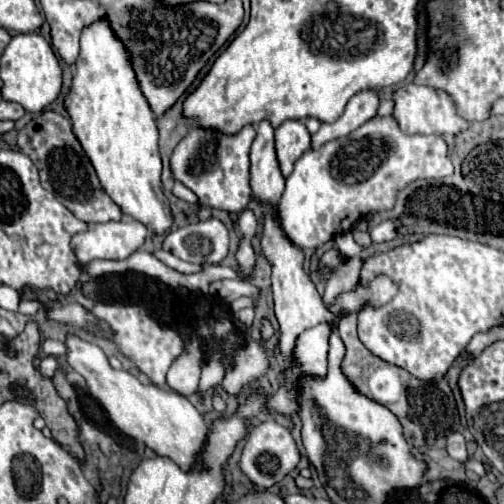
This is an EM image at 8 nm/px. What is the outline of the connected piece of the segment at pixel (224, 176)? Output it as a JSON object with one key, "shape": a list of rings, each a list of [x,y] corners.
{"shape":[[[193,124],[189,134],[177,144],[171,154],[171,176],[191,188],[203,206],[225,212],[243,212],[253,196],[249,184],[249,150],[255,138],[251,124],[243,126],[237,134],[223,134],[213,128]]]}

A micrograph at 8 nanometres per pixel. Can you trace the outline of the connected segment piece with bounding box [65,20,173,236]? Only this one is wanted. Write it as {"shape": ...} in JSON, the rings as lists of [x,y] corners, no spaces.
{"shape":[[[99,20],[91,26],[87,26],[81,34],[81,54],[75,64],[77,72],[73,76],[71,92],[65,98],[65,108],[71,116],[73,130],[89,156],[101,186],[109,194],[109,198],[121,208],[123,214],[143,222],[153,236],[165,234],[173,226],[173,214],[169,208],[169,200],[161,186],[161,158],[157,148],[157,124],[153,118],[153,112],[141,94],[141,88],[137,84],[135,72],[131,68],[131,56],[125,50],[125,46],[115,38],[111,32],[107,20]]]}

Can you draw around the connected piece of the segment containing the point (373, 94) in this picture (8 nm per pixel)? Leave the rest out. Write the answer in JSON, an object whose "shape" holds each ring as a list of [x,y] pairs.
{"shape":[[[365,90],[365,92],[357,92],[341,118],[337,118],[335,122],[331,124],[321,124],[321,128],[313,134],[311,138],[311,144],[313,148],[319,148],[321,144],[329,142],[329,140],[335,140],[335,138],[341,138],[341,136],[347,136],[351,134],[353,130],[357,130],[361,124],[365,124],[367,120],[375,118],[377,116],[377,108],[379,108],[379,90]]]}

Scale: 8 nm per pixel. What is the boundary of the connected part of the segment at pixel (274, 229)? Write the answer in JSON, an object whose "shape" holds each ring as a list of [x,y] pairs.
{"shape":[[[277,210],[265,212],[263,216],[263,232],[261,232],[261,248],[271,264],[271,288],[273,288],[273,302],[275,302],[275,316],[279,322],[279,342],[281,352],[285,356],[285,362],[291,360],[291,352],[295,348],[297,336],[321,322],[327,322],[333,318],[333,314],[325,308],[319,292],[315,290],[313,280],[305,272],[305,254],[301,248],[297,248],[283,232]]]}

